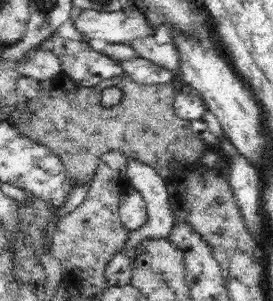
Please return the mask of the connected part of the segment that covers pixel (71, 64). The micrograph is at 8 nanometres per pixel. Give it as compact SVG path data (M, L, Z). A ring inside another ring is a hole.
M54 32L38 48L53 51L59 57L63 74L81 86L94 87L100 80L125 73L120 61L92 50L84 39L65 39Z

